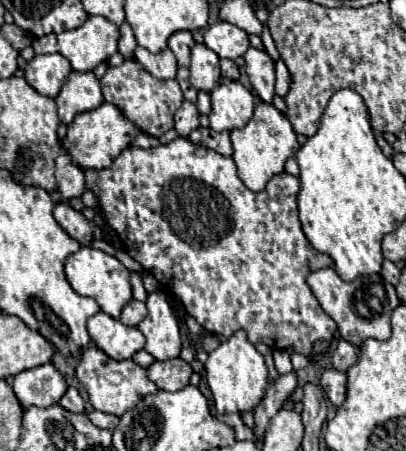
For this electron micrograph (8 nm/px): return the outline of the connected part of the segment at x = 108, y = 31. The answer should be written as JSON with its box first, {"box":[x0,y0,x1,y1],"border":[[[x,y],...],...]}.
{"box":[33,16,119,72],"border":[[[89,16],[89,20],[75,30],[65,30],[59,34],[49,34],[49,36],[37,38],[33,42],[33,50],[35,50],[35,54],[59,52],[71,62],[73,70],[89,72],[89,70],[95,70],[101,62],[109,60],[117,52],[117,40],[119,40],[119,28],[113,22],[109,22],[105,16]]]}

